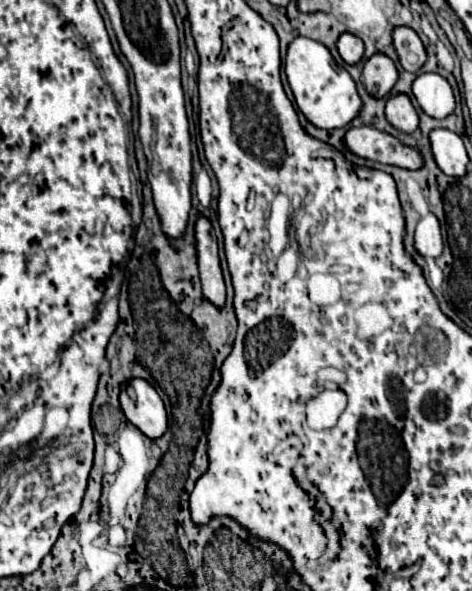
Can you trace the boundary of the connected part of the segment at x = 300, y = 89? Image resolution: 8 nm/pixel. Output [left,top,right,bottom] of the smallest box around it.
[284,37,362,129]

